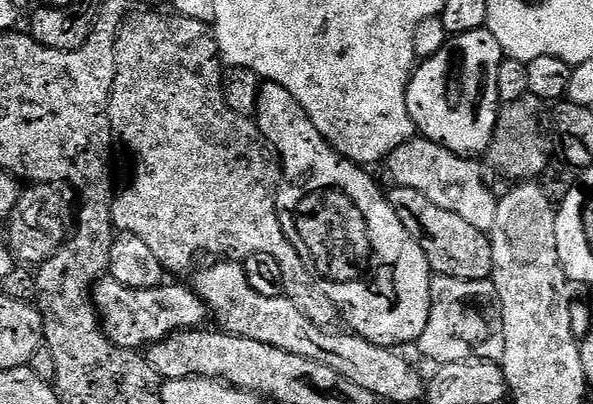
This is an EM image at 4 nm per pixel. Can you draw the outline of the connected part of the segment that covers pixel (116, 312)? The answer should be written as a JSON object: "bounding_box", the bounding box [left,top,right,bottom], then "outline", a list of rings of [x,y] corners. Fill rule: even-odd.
{"bounding_box":[93,278,207,350],"outline":[[[102,278],[97,281],[93,286],[93,304],[97,307],[97,316],[101,320],[101,326],[104,328],[107,338],[111,338],[111,342],[115,342],[119,346],[124,348],[131,348],[134,350],[145,350],[148,349],[151,344],[158,344],[163,338],[167,338],[172,332],[182,332],[185,328],[201,328],[204,325],[206,316],[207,320],[207,306],[201,301],[200,296],[197,295],[196,291],[192,287],[186,286],[184,288],[181,284],[172,284],[172,282],[166,282],[161,285],[160,288],[148,288],[147,290],[139,290],[138,288],[128,288],[123,286],[123,282],[115,282],[111,278]]]}

